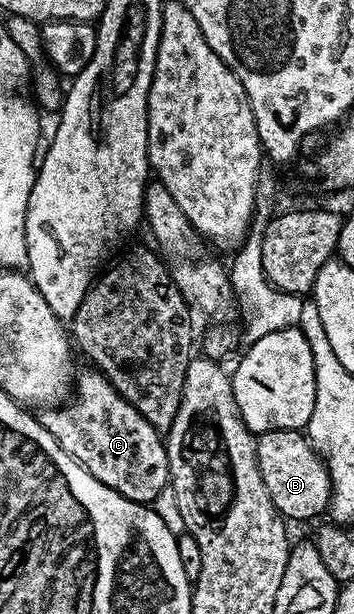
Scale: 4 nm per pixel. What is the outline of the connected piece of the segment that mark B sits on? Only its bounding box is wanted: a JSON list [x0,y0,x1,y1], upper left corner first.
[255,430,331,520]

